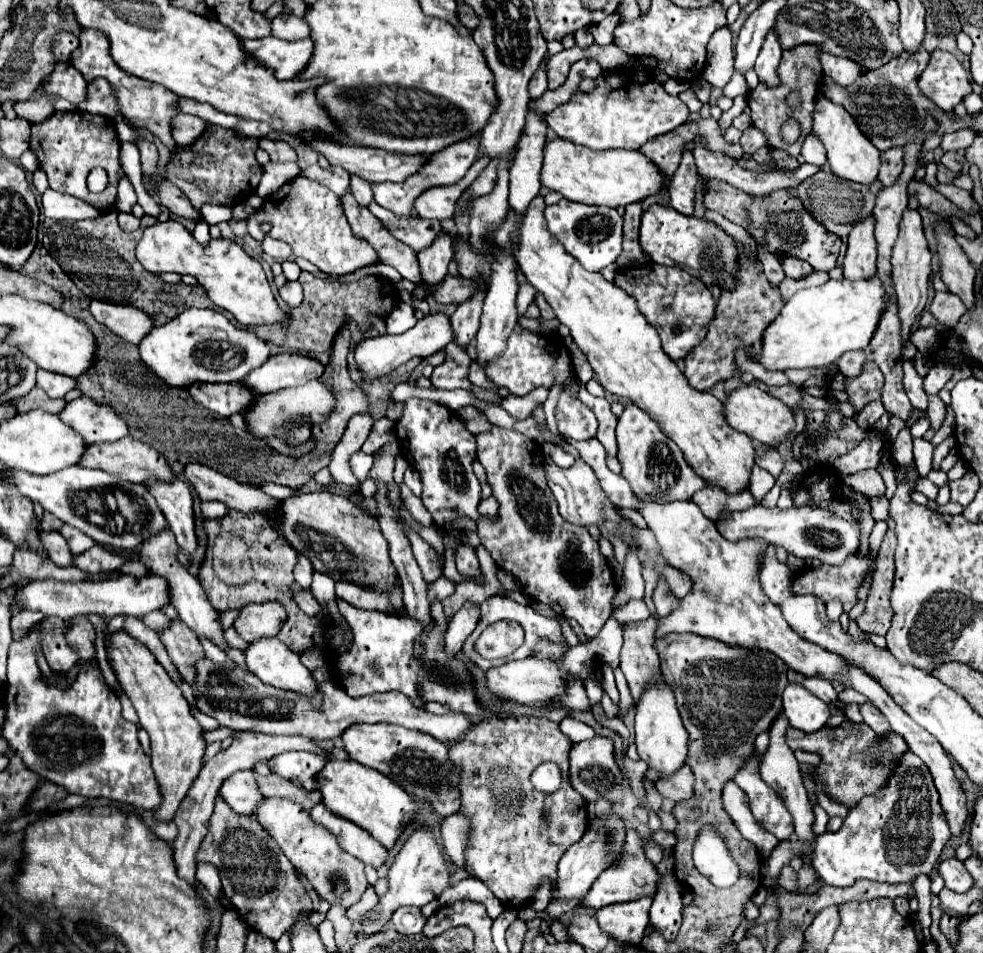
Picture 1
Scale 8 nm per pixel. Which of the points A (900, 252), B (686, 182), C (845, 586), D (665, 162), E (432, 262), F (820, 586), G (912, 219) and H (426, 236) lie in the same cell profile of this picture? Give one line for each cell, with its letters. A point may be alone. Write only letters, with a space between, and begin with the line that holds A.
A G
B
C F
D
E
H

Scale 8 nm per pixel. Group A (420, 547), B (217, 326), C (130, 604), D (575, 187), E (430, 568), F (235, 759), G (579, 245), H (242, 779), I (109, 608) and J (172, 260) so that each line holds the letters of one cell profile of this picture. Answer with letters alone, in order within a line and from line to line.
A E
B
C I
D
F
G
H
J

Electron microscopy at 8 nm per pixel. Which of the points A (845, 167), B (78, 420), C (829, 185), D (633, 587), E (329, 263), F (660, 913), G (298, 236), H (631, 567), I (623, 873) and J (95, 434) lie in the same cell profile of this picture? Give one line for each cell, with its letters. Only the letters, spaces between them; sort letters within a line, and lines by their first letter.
A
B J
C
D H
E G
F
I

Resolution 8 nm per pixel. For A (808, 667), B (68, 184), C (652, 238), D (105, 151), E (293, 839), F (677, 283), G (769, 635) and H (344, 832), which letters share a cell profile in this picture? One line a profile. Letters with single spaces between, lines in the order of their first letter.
A G
B D
C
E
F
H

